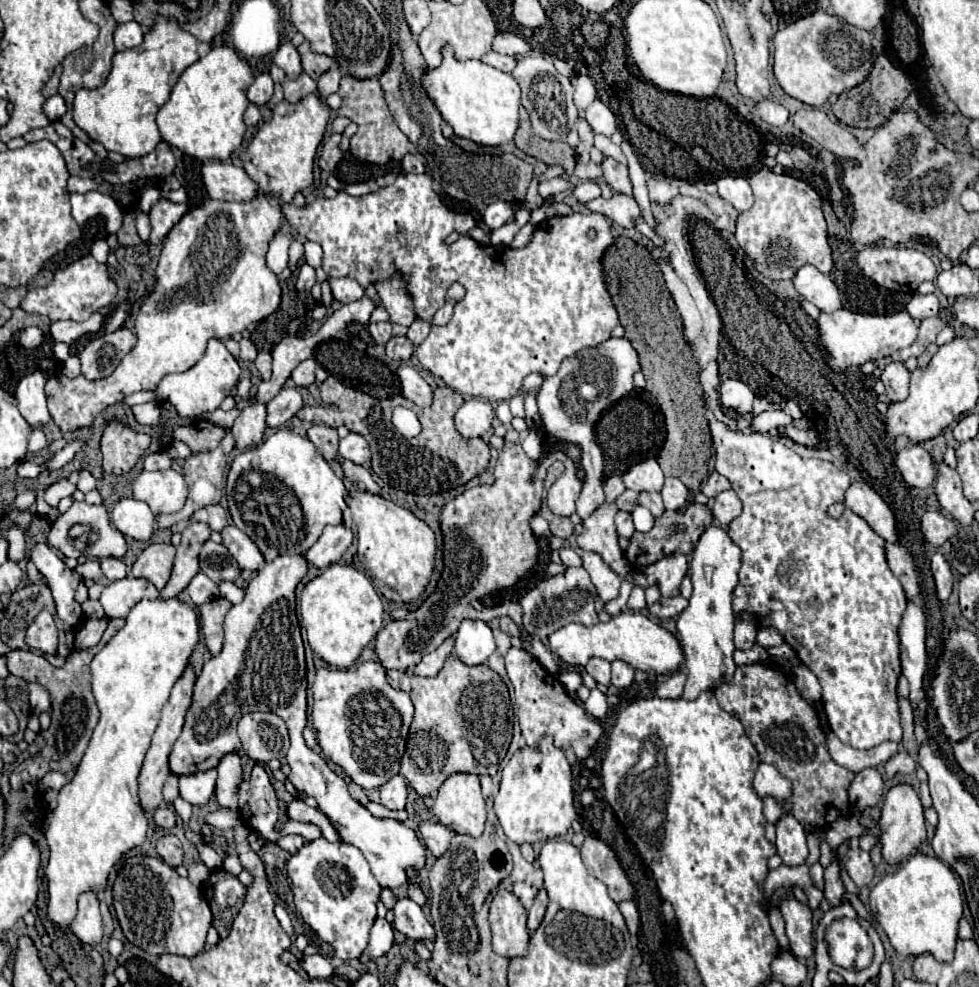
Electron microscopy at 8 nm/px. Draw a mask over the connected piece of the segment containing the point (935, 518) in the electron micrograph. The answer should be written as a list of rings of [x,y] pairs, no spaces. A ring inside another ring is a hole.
[[[927,511],[921,519],[921,531],[931,545],[939,547],[959,533],[959,523],[947,515],[943,515],[941,511],[935,511],[935,513]]]

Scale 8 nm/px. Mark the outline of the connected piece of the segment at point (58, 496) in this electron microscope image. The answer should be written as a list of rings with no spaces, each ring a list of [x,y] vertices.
[[[61,479],[61,481],[53,483],[53,485],[45,491],[45,503],[47,503],[47,505],[51,505],[51,507],[57,507],[57,505],[59,505],[59,501],[61,501],[63,497],[73,495],[73,493],[75,493],[75,489],[77,489],[77,487],[75,487],[69,479]]]

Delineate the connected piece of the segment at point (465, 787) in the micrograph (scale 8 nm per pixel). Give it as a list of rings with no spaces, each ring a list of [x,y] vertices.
[[[455,773],[441,785],[433,813],[439,823],[455,833],[479,837],[485,829],[487,809],[481,795],[479,777],[469,773]]]

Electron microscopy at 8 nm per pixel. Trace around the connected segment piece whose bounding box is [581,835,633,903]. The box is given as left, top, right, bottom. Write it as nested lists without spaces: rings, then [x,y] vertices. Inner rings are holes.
[[[587,835],[585,843],[581,847],[581,857],[583,857],[583,863],[589,869],[589,873],[607,885],[609,895],[615,903],[631,899],[633,887],[619,863],[615,851],[607,843],[603,843],[595,835]]]

